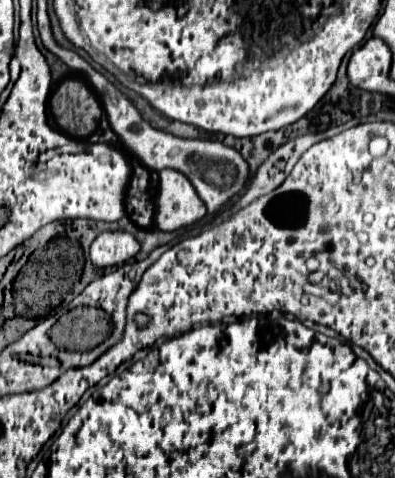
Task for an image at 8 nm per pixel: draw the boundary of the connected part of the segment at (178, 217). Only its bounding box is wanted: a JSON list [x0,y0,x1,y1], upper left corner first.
[153,169,207,231]

